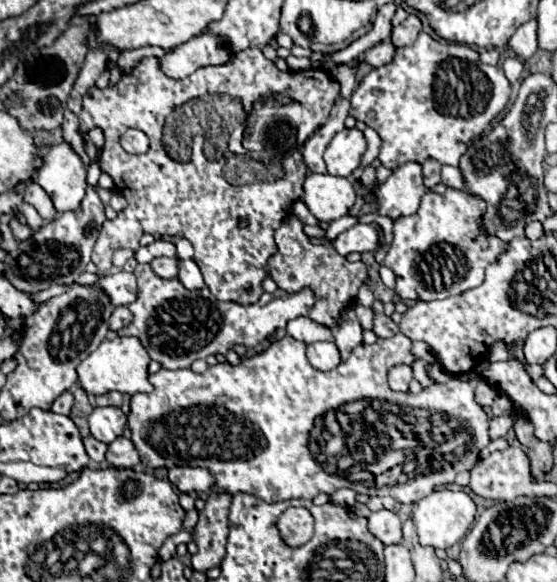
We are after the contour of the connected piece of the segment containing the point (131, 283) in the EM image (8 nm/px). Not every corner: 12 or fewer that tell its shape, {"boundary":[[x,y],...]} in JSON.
{"boundary":[[115,271],[97,281],[113,305],[137,299],[133,273]]}

